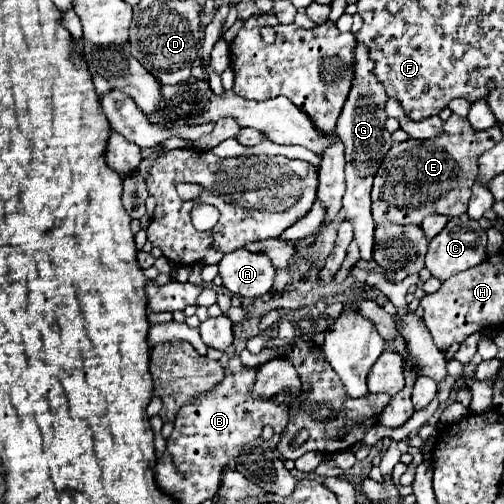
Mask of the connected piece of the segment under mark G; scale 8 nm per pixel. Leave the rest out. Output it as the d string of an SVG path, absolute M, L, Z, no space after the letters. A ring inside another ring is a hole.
M361 42L355 44L355 78L351 84L351 92L347 96L347 102L339 114L337 130L339 138L345 142L345 176L347 176L347 192L343 196L343 212L345 218L355 226L355 242L359 246L363 260L373 260L373 218L371 218L371 184L375 178L375 172L379 170L387 150L391 148L391 134L385 130L385 102L389 100L387 92L383 90L383 84L375 78L375 62L371 62L367 46Z

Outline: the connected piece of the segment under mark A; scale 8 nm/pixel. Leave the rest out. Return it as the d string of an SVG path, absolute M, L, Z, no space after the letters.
M243 248L223 256L219 262L219 276L231 294L259 298L271 290L275 268L265 254L251 254Z

